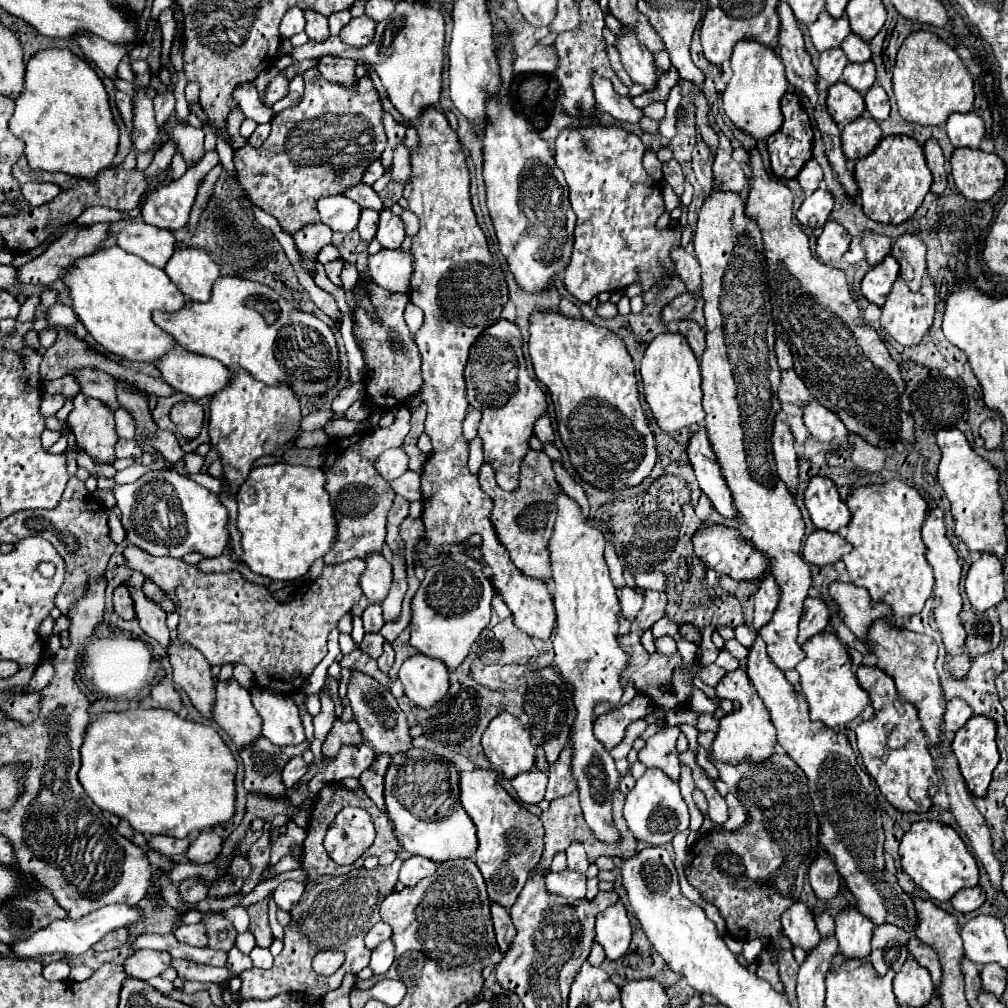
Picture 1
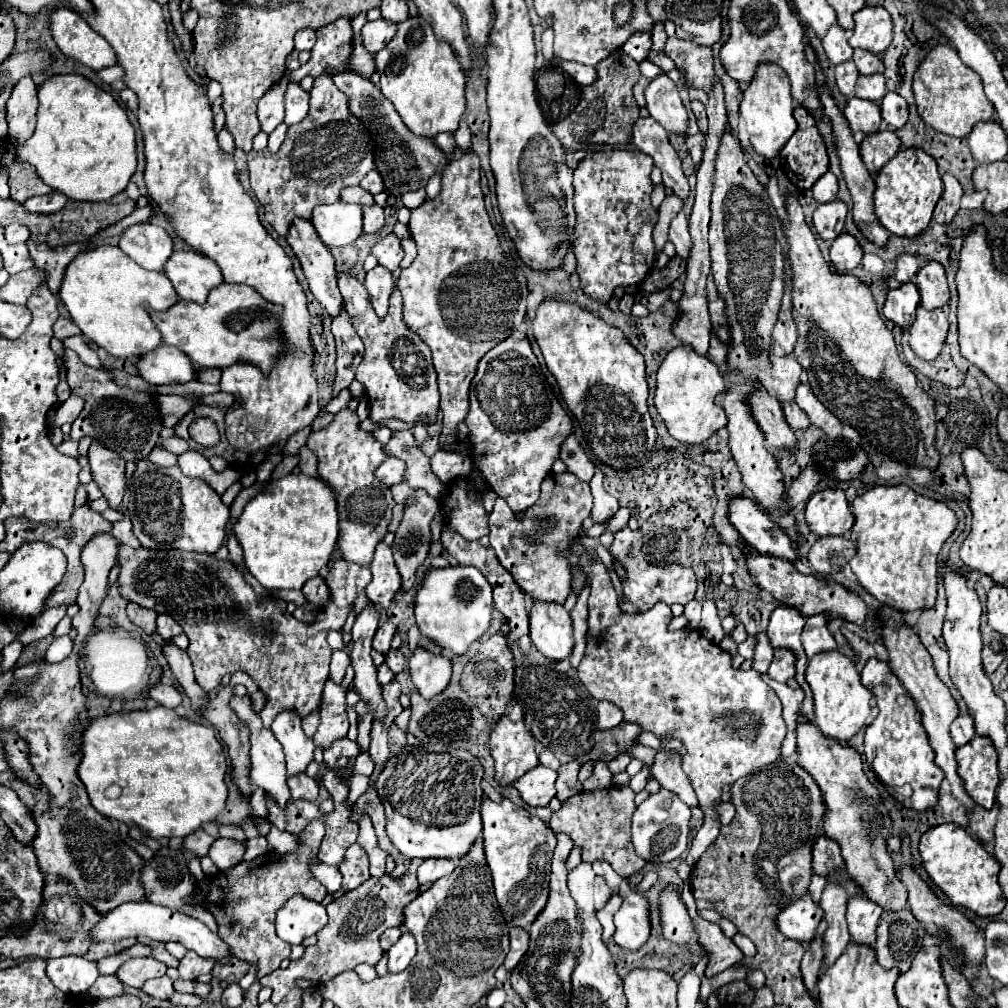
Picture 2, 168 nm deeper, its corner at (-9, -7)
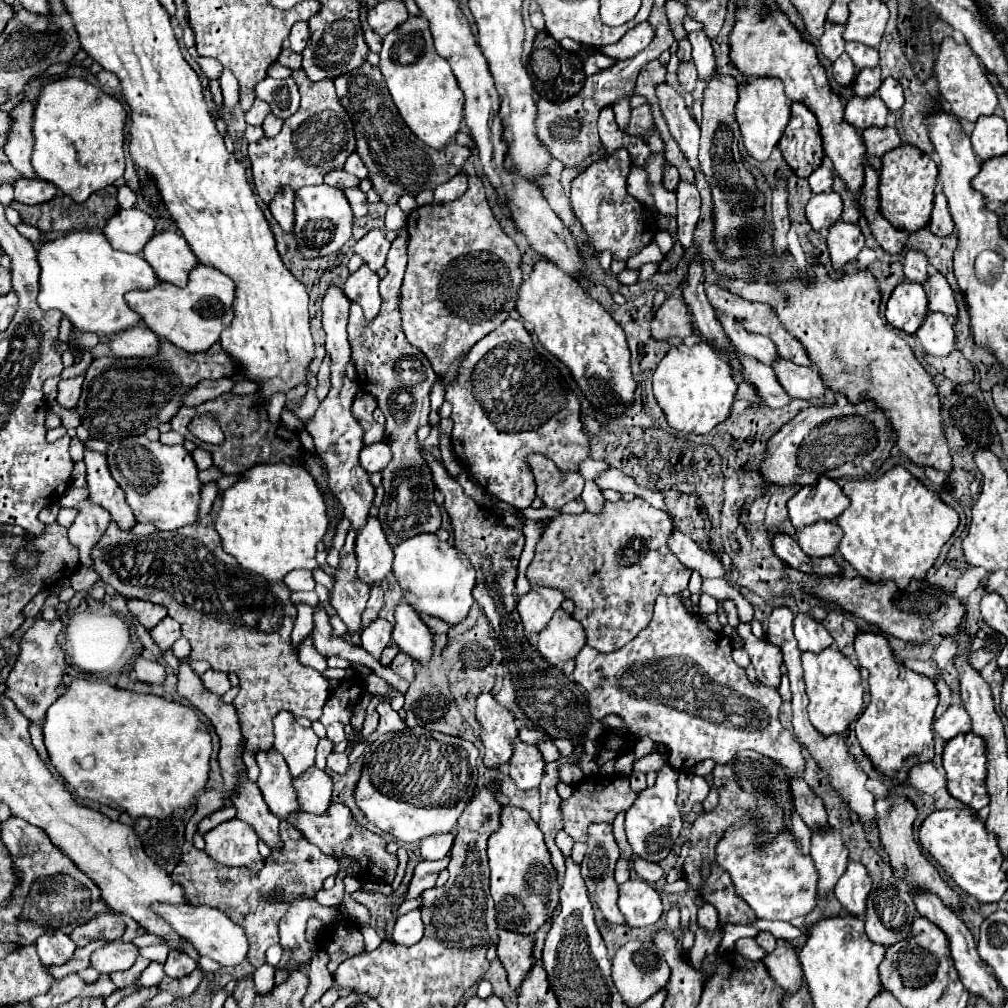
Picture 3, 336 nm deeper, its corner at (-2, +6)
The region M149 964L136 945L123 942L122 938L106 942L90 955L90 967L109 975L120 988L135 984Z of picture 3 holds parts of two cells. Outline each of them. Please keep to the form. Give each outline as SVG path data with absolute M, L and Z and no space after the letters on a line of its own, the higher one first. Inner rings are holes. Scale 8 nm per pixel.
M122 938L106 942L90 955L90 967L100 974L110 975L126 971L140 956L140 949L132 942L123 942Z
M138 956L138 959L135 960L135 963L131 965L130 969L126 971L115 972L109 976L113 980L113 983L120 988L128 987L128 985L135 984L137 979L141 977L144 969L147 969L150 962L148 959L145 959L143 956Z

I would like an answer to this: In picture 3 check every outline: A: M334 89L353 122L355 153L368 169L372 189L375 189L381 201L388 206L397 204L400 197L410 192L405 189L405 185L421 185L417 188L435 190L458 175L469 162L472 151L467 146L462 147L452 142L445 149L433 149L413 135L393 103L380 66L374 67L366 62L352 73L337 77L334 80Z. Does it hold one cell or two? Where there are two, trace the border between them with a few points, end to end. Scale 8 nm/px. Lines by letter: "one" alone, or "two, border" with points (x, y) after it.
A: one

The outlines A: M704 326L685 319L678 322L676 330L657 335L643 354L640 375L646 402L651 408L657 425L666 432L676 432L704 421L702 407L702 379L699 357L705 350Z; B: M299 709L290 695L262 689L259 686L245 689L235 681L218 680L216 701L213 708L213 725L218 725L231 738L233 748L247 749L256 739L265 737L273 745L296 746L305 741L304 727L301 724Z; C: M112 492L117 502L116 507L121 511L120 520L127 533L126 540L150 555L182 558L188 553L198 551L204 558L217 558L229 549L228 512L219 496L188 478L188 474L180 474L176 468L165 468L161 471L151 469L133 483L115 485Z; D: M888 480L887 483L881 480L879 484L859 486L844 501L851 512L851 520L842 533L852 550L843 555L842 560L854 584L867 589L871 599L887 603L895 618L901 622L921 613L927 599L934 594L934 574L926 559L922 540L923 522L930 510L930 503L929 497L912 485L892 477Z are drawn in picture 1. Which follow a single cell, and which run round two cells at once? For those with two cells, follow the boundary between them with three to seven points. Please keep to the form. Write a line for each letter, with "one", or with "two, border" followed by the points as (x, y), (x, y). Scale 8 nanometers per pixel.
A: two, border (676, 331), (686, 339), (692, 352), (698, 357)
B: two, border (250, 690), (251, 702), (262, 723), (262, 736)
C: one
D: one

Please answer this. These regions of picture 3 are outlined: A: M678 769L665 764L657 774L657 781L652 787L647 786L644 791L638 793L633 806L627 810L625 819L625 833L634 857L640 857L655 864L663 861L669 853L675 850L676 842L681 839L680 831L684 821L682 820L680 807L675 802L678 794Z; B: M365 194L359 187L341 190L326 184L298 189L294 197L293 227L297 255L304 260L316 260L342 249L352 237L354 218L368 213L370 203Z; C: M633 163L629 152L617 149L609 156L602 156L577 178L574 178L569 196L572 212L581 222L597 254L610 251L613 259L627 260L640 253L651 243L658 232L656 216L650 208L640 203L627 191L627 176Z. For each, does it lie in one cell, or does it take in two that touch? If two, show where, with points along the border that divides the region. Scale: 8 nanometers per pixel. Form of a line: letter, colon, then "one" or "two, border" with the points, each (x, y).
A: one
B: two, border (342, 190), (348, 204), (354, 217)
C: one

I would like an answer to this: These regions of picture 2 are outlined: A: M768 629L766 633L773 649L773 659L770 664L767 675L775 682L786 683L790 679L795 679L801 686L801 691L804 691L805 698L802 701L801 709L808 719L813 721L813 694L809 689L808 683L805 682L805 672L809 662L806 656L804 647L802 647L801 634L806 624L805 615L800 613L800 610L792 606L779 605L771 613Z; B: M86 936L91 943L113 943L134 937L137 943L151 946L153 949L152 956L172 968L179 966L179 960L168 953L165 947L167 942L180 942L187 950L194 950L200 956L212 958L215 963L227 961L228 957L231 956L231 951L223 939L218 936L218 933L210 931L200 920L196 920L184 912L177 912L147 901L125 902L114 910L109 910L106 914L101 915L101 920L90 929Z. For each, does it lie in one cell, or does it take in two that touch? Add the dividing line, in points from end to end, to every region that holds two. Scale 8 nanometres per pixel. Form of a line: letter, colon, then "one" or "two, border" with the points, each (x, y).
A: two, border (773, 649), (779, 647), (788, 648), (795, 654), (795, 678)
B: two, border (136, 940), (141, 936), (145, 936), (164, 943)

